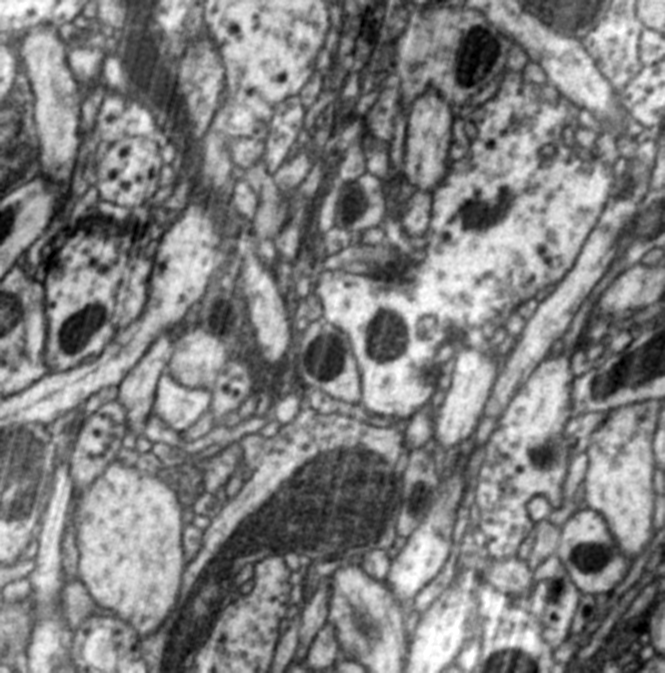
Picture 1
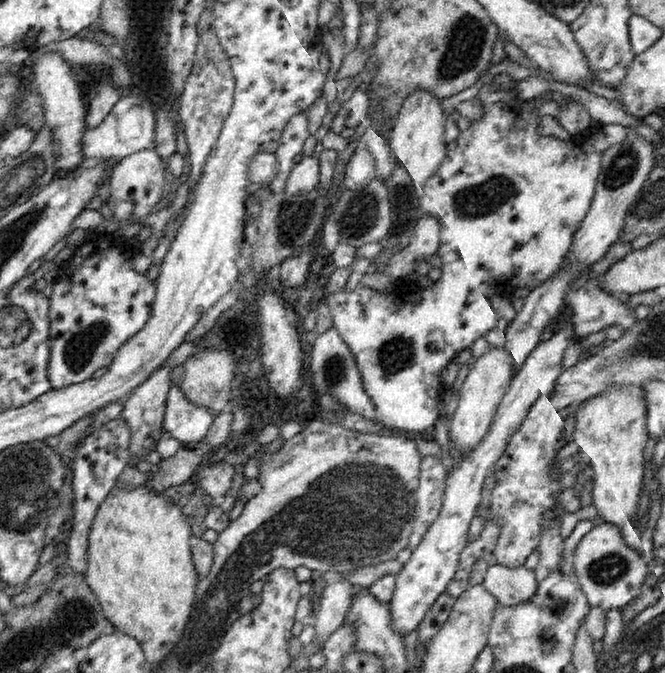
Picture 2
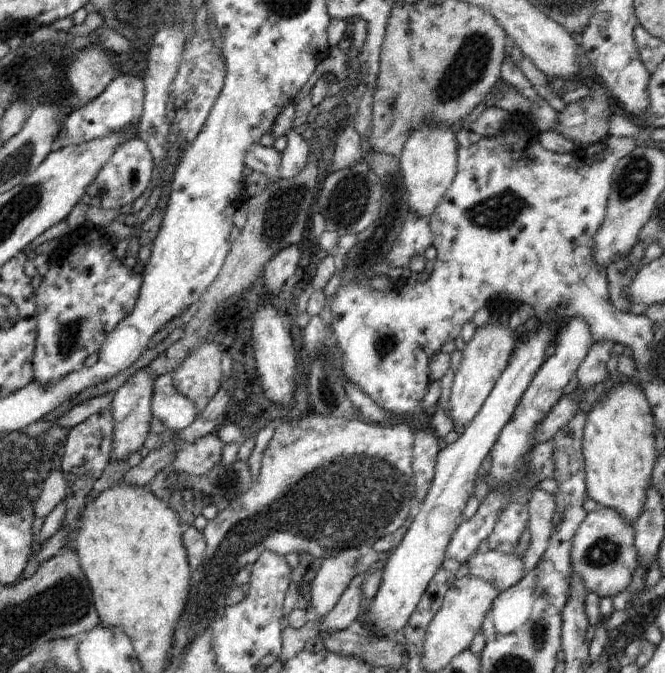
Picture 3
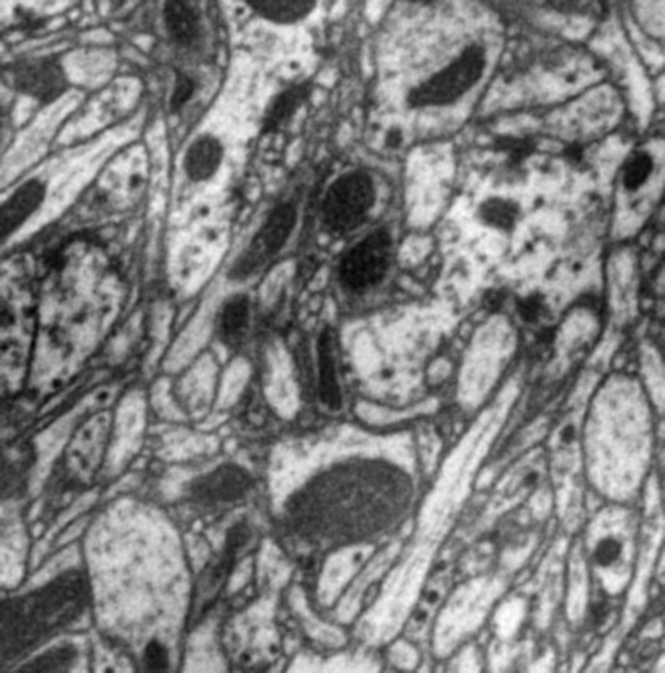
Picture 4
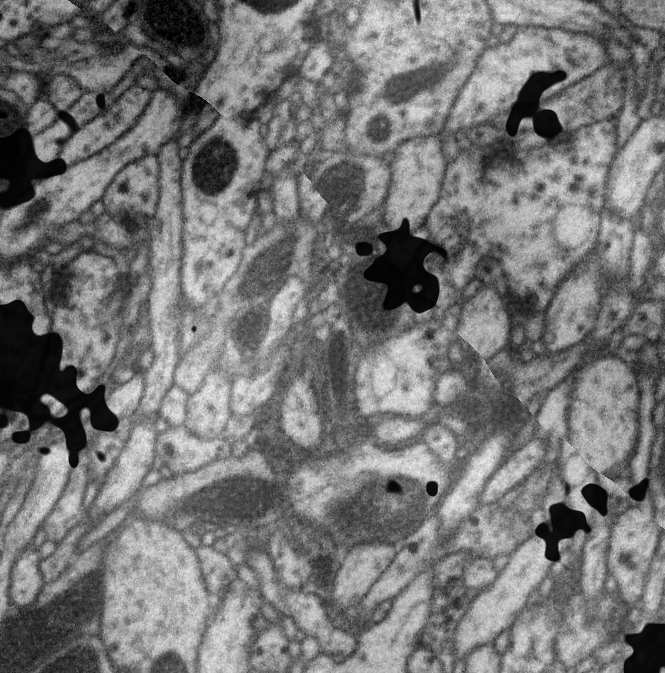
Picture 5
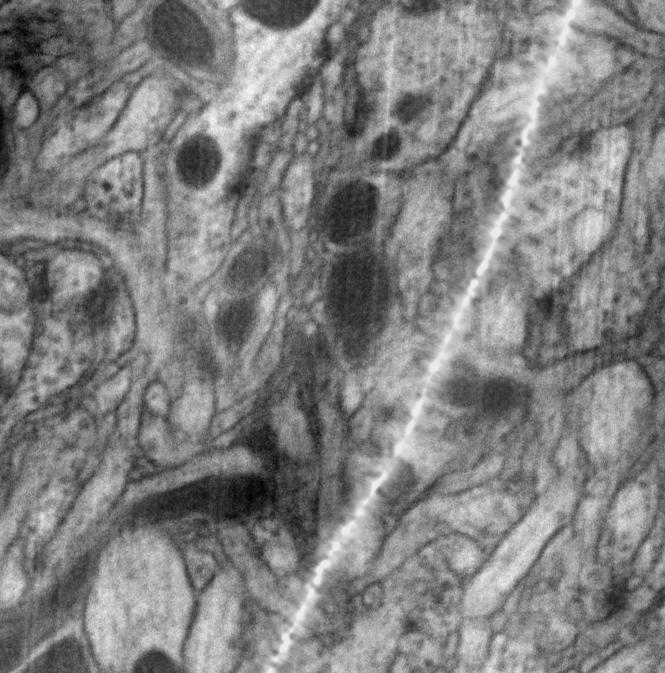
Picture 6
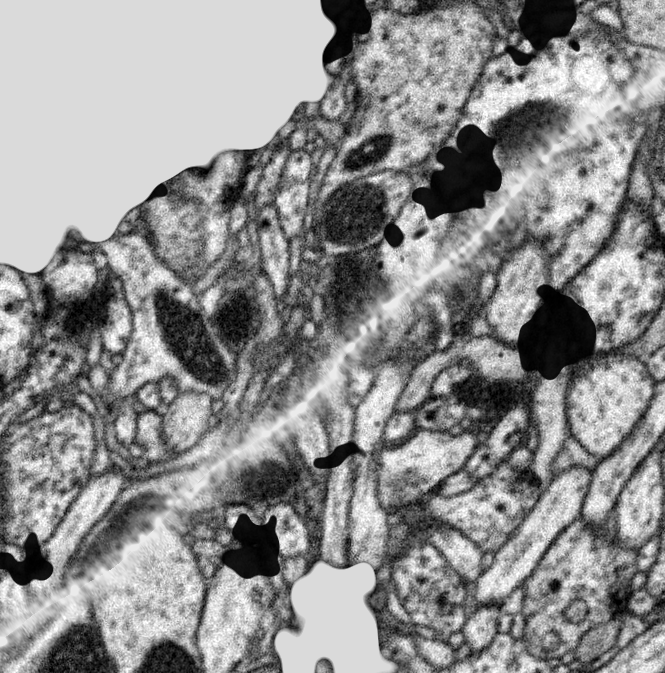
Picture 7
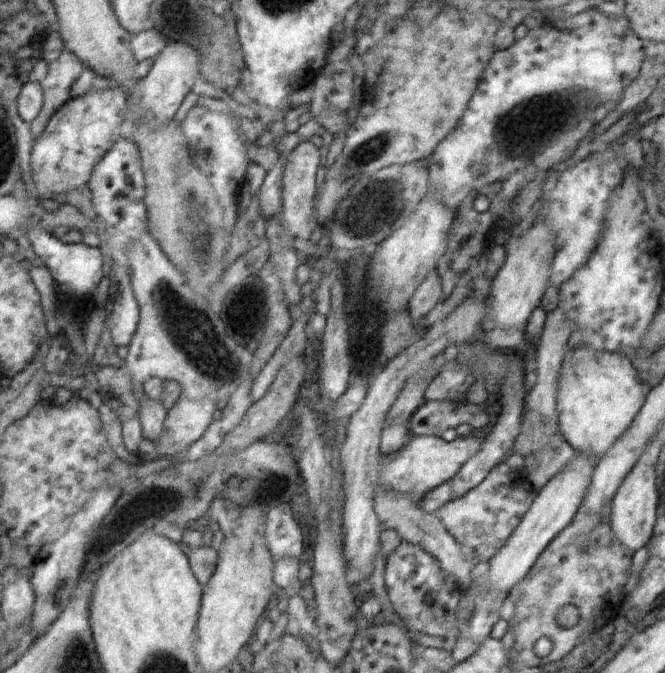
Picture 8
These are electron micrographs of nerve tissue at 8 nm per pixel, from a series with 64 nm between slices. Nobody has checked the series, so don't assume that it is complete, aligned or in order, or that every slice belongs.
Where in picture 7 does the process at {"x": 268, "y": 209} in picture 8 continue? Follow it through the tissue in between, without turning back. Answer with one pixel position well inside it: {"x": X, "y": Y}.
{"x": 265, "y": 195}

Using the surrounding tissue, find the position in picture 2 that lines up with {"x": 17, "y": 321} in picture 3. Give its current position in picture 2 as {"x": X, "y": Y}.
{"x": 26, "y": 334}

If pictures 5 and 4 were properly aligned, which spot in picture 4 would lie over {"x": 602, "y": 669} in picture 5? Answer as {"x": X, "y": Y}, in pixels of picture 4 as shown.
{"x": 589, "y": 658}

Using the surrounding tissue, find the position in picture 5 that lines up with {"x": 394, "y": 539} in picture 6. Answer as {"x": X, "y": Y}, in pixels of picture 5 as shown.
{"x": 404, "y": 557}

